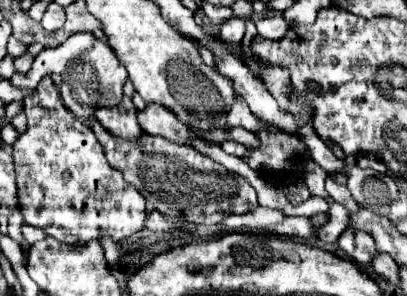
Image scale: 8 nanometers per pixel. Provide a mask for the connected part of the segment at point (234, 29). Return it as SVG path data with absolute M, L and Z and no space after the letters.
M233 16L219 28L219 40L227 46L237 46L245 34L245 20Z

